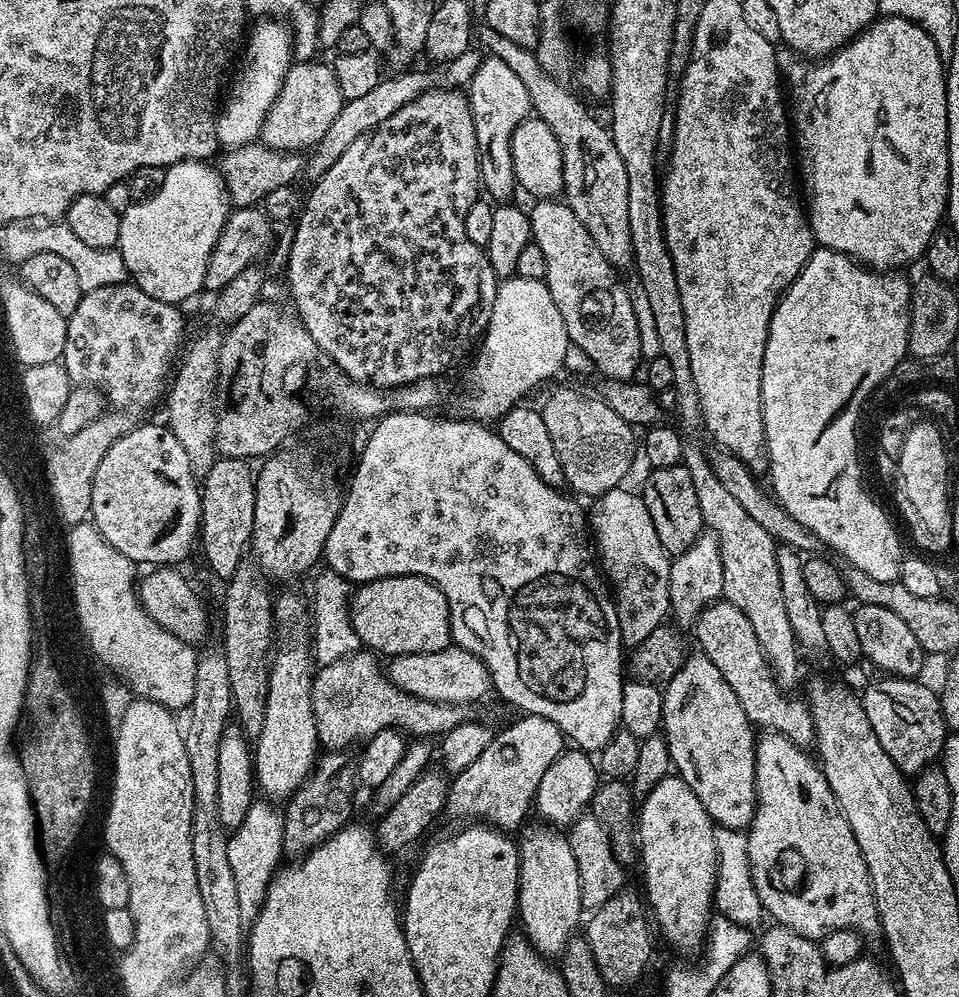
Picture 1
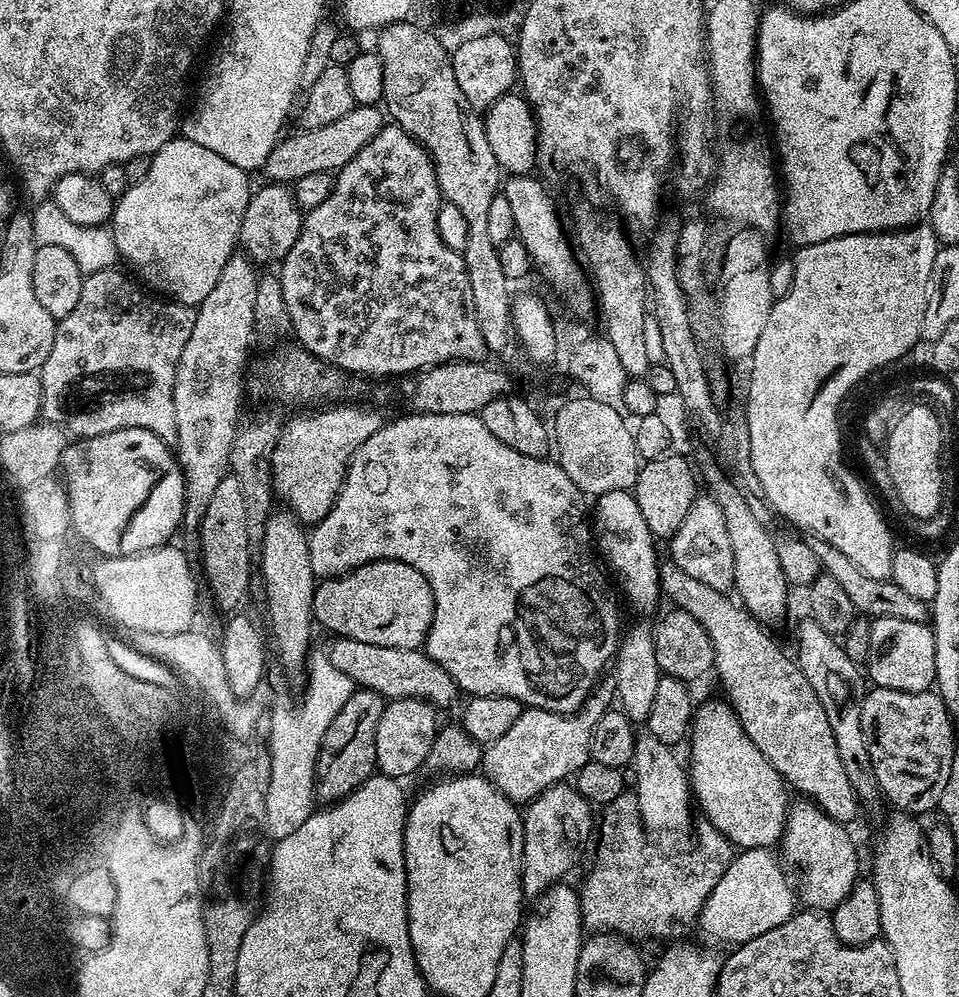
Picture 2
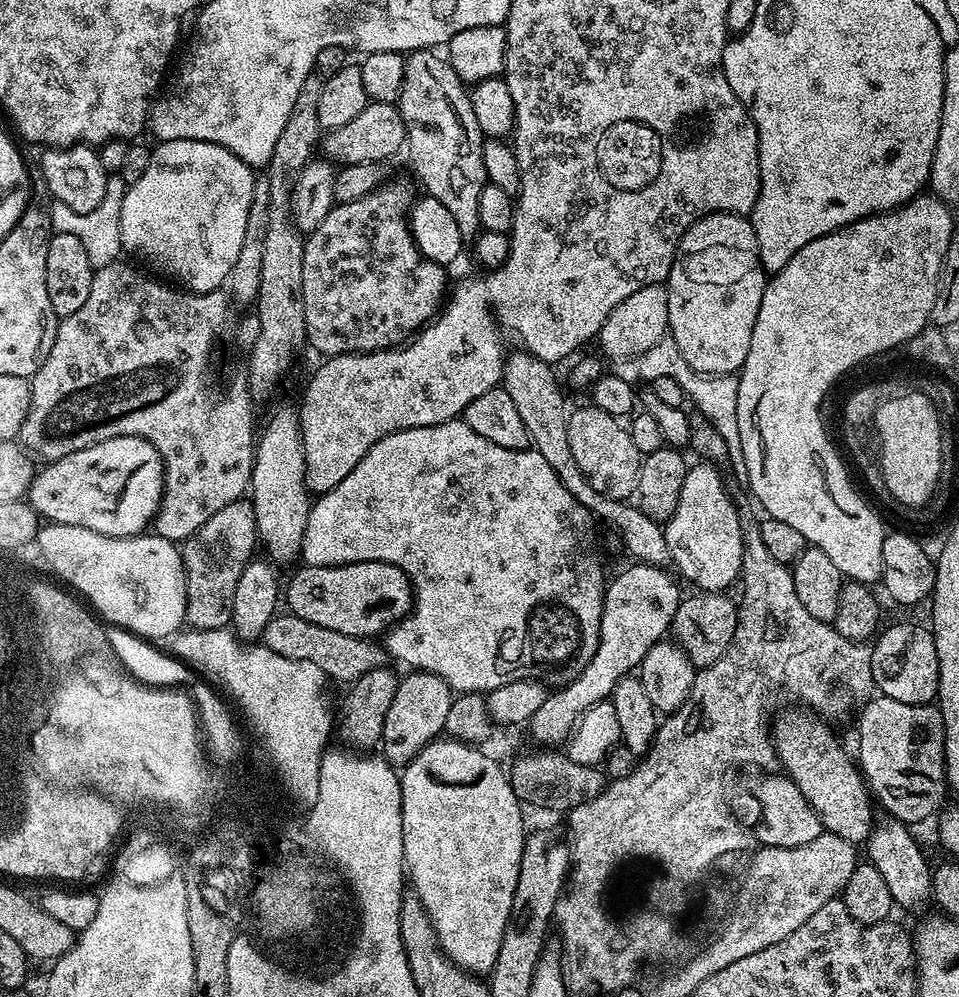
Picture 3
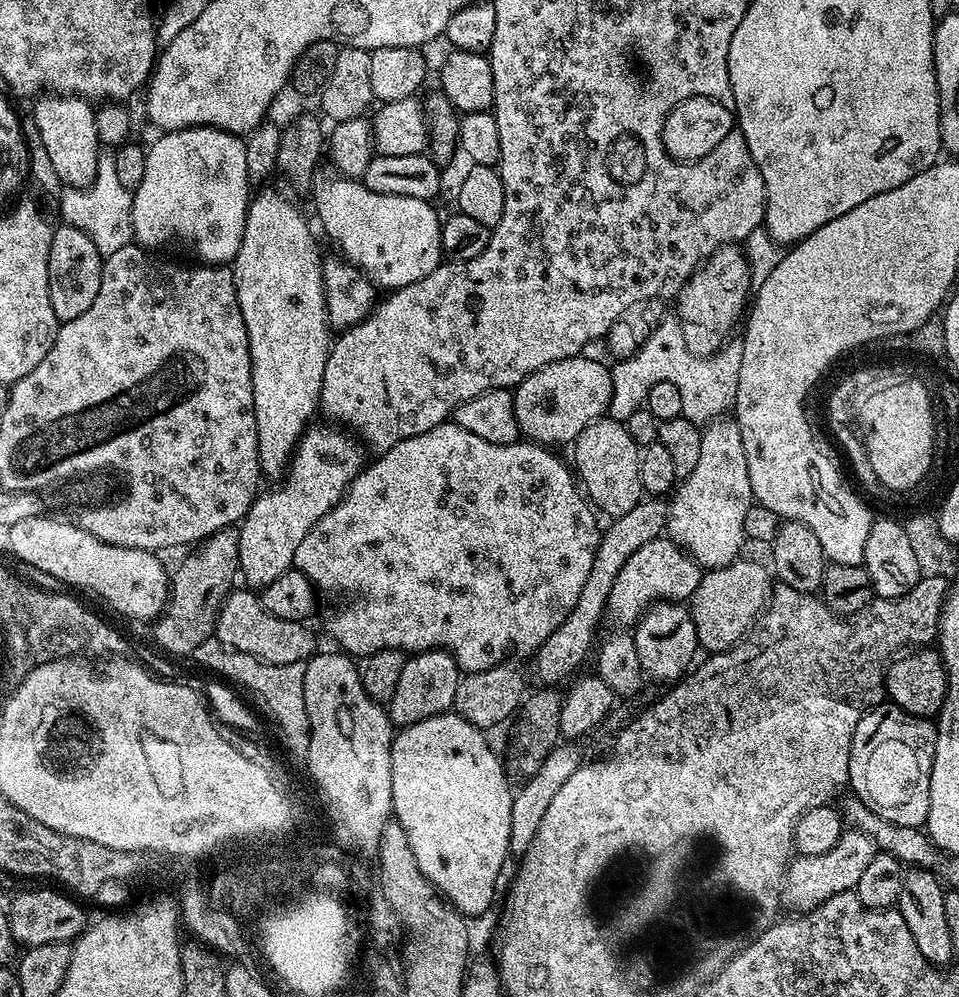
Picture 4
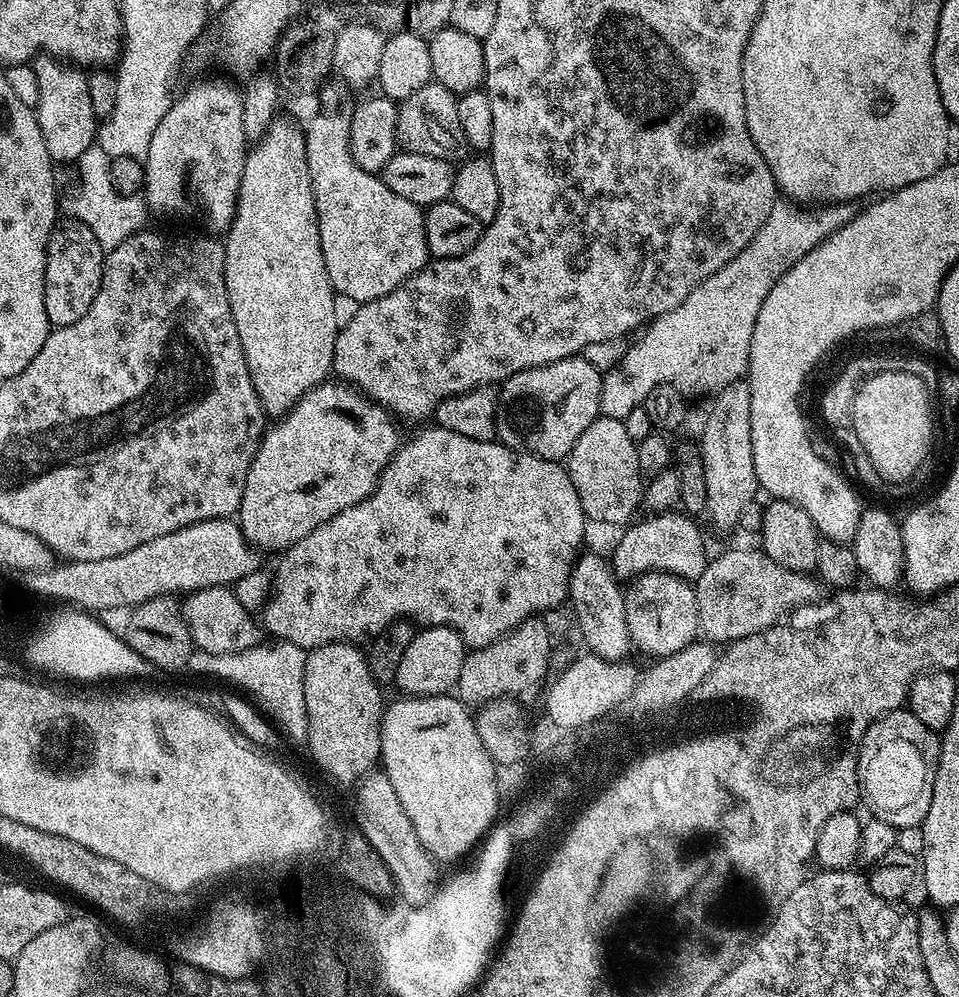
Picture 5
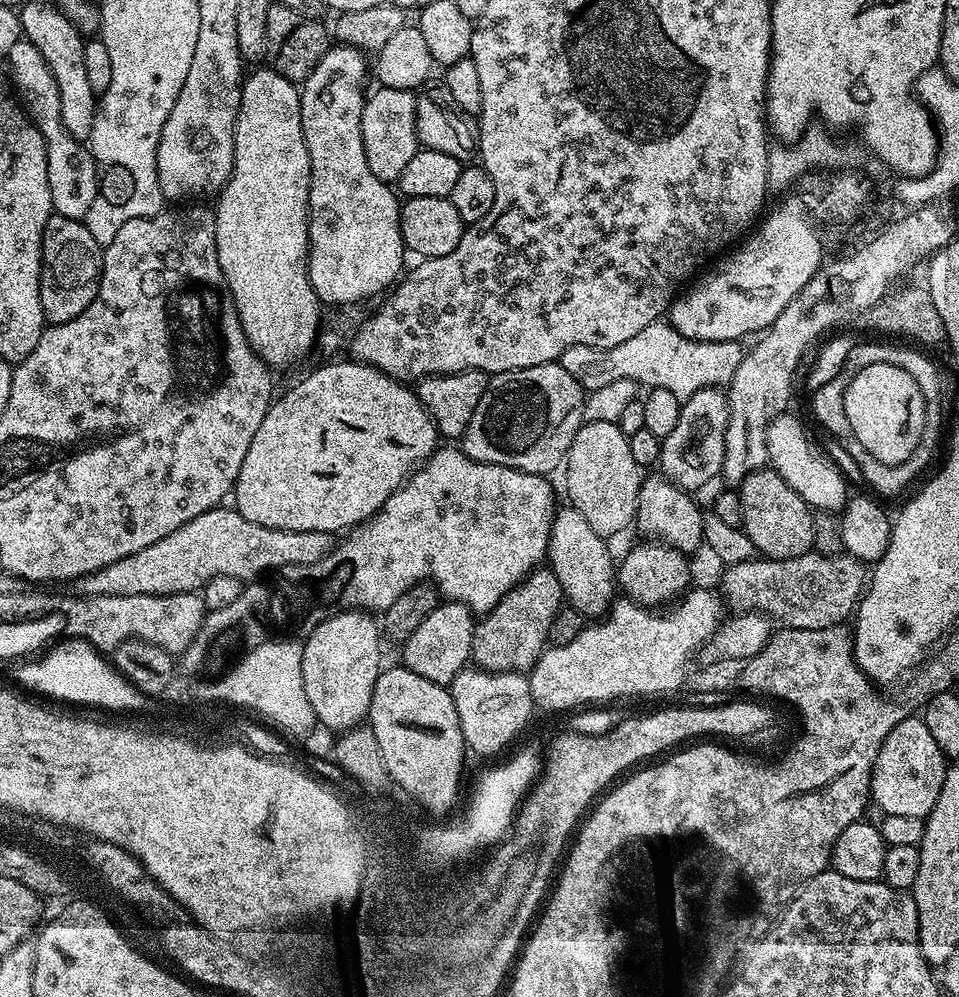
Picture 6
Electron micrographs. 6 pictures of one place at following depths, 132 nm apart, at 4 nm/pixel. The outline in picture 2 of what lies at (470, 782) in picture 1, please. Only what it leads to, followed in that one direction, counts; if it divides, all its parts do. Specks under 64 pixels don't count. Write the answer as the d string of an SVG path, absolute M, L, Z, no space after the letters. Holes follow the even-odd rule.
M597 683L592 695L571 714L525 707L518 722L514 722L506 734L483 749L483 775L517 806L527 805L552 784L575 777L590 760L590 734L593 726L614 704L613 685L604 683Z

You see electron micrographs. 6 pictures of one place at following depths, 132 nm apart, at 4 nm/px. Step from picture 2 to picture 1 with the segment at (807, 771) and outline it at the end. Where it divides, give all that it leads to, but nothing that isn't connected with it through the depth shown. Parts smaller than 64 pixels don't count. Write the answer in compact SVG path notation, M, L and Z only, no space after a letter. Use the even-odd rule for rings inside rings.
M723 598L715 604L709 604L702 609L695 622L696 640L700 643L699 651L722 673L726 683L734 694L738 694L738 702L742 702L742 710L746 710L746 718L760 730L777 732L794 743L808 746L816 739L815 724L812 721L812 711L808 709L803 699L795 700L795 695L789 694L778 686L775 674L768 665L766 654L758 644L754 634L754 626L746 619L746 614L738 610L730 601Z

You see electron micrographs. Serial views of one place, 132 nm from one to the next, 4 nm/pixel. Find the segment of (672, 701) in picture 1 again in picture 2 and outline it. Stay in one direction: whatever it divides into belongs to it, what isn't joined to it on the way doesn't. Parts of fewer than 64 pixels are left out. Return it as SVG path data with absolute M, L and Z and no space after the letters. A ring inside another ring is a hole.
M724 702L704 704L701 708L699 705L692 717L687 744L686 771L690 777L690 791L699 811L700 808L704 811L703 819L712 823L737 849L771 849L779 845L780 835L784 832L784 824L788 820L789 789L778 770L770 766L766 754L762 754L762 750L758 750L758 746L750 742L750 734L746 734L746 730L740 725L740 719L737 718L734 709Z

